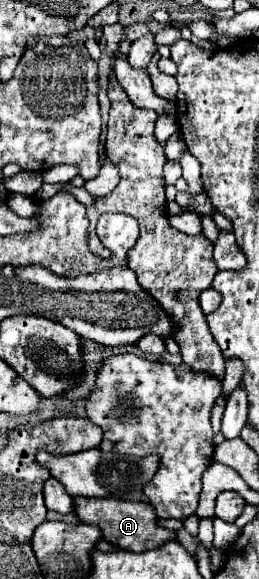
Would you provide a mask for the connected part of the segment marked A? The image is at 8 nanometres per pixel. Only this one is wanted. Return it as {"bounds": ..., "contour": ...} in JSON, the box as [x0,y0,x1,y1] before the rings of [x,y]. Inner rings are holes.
{"bounds":[75,497,177,551],"contour":[[[75,497],[75,513],[83,523],[97,525],[103,531],[103,539],[113,543],[125,551],[149,551],[159,549],[167,541],[177,541],[177,533],[163,529],[157,525],[155,509],[149,503],[135,503],[135,501],[121,501],[121,499],[87,499]]]}

